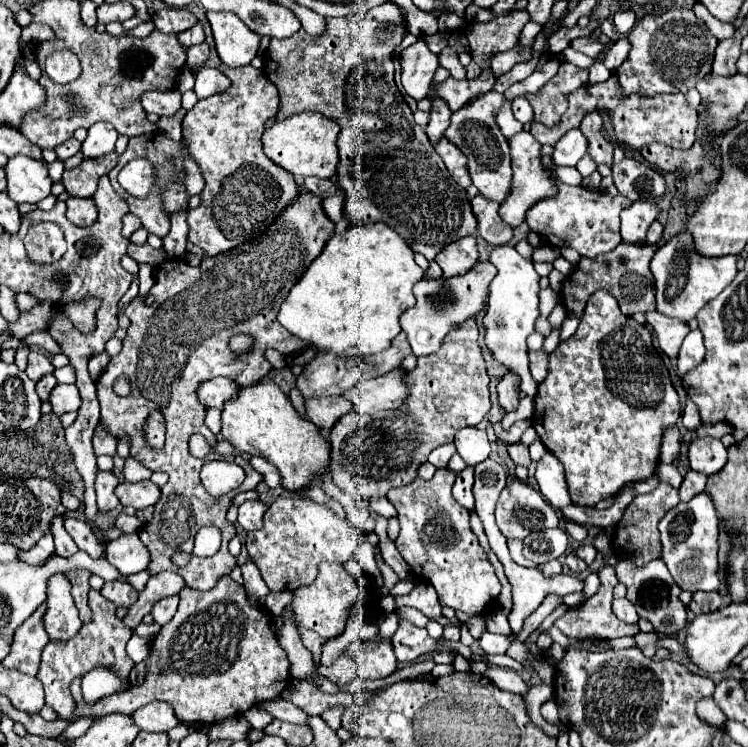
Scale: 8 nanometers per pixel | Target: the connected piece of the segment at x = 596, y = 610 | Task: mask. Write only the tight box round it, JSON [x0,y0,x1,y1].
[556,565,638,639]

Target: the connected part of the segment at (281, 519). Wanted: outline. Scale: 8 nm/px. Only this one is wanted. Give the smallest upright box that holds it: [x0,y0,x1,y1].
[246,497,364,591]

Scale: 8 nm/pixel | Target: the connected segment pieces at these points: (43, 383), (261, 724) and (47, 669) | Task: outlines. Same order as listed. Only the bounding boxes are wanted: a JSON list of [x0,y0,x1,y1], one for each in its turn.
[[36,375,58,403],[243,707,274,730],[36,591,134,721]]

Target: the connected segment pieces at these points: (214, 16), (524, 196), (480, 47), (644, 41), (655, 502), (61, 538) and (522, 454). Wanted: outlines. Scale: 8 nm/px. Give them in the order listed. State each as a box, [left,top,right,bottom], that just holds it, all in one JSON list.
[[206,11,260,67],[498,131,554,227],[468,11,528,69],[618,9,718,93],[612,481,680,567],[50,515,78,557],[508,445,532,467]]

